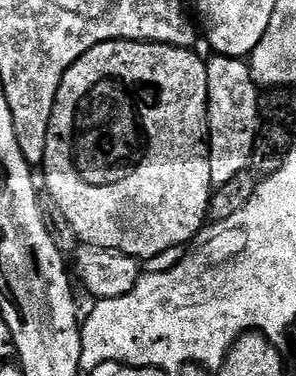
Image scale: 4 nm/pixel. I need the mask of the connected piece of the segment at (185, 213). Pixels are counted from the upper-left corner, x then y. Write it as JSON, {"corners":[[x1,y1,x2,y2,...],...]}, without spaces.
{"corners":[[113,39,88,49,73,63,58,87,52,117,46,134,46,148,40,164,46,178,49,202,58,206,76,231,79,244,100,249,112,249,133,259,145,261,170,251,173,247,185,248,186,242,197,240,208,219,210,196,215,188,210,164,210,114,208,113,208,69,207,60,189,47,173,47,167,43,147,43,141,39]]}

